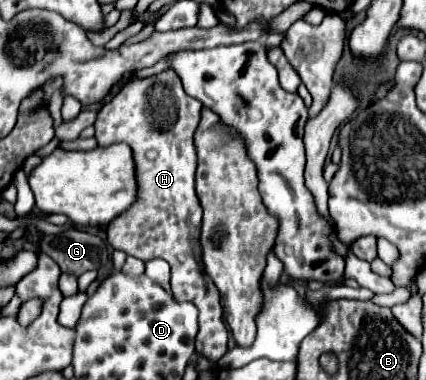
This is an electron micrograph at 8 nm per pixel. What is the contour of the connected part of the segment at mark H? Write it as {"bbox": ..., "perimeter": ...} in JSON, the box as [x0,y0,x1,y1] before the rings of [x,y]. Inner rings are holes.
{"bbox":[94,70,228,364],"perimeter":[[[164,70],[156,76],[142,78],[140,82],[126,82],[112,100],[102,104],[94,128],[98,144],[126,142],[132,148],[138,186],[142,186],[138,206],[110,222],[108,242],[116,250],[144,262],[148,256],[160,256],[170,264],[174,300],[190,302],[198,308],[196,352],[216,364],[228,350],[228,330],[222,320],[218,290],[208,282],[200,264],[198,228],[202,208],[194,192],[196,154],[192,142],[200,112],[202,104],[182,90],[182,82],[178,82],[178,76],[172,70]]]}

